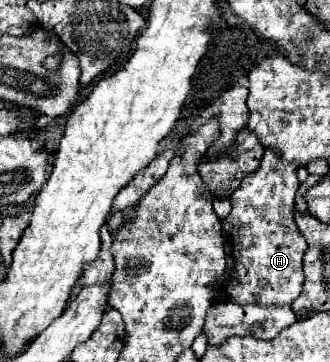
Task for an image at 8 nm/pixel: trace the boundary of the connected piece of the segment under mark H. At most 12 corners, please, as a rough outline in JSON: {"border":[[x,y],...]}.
{"border":[[265,149],[223,219],[225,293],[293,303],[299,163]]}

